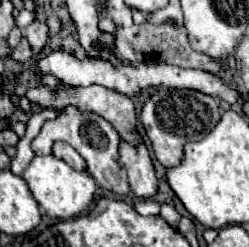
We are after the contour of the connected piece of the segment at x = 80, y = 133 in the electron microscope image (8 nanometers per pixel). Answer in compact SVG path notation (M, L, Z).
M67 105L57 119L43 123L41 133L31 141L31 149L35 151L35 155L49 155L55 141L69 143L87 161L87 169L99 187L121 193L121 195L129 193L127 171L119 163L119 153L117 153L121 139L119 139L115 127L111 127L111 123L107 123L107 119L103 119L101 115L95 115L91 111L79 111L79 107L75 107L75 105Z

